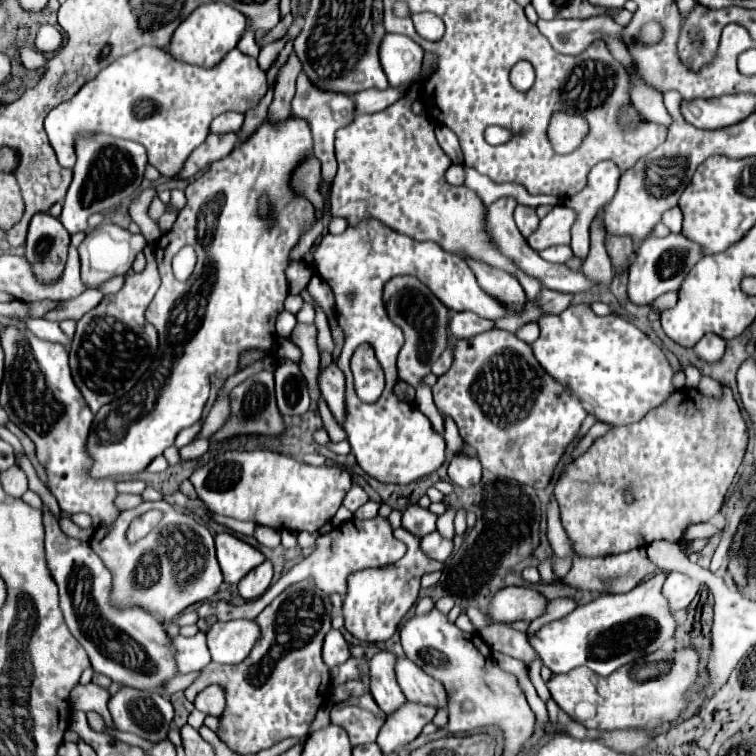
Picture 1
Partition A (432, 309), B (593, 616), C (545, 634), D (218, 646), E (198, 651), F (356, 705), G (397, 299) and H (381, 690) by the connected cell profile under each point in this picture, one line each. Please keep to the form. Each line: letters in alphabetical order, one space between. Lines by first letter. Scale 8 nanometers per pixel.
A G
B C
D
E
F
H

